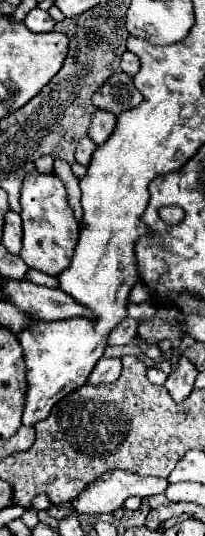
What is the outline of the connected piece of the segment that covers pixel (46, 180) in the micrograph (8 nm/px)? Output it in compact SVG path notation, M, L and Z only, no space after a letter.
M33 169L23 179L21 189L21 219L23 219L23 249L21 259L31 269L41 269L47 275L59 275L71 261L75 249L75 233L79 233L73 211L67 203L63 181L55 173L39 173Z

